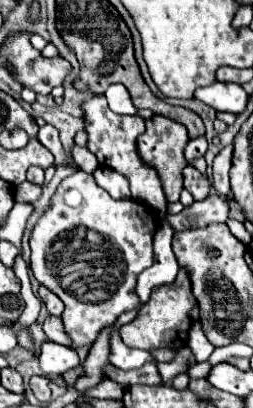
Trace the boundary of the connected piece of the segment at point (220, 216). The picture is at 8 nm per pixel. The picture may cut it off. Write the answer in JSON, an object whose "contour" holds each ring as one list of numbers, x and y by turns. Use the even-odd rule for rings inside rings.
{"contour":[[211,194,203,202,193,202,189,208,183,208,177,216,165,216,173,230,183,230,185,226,203,228,203,224,225,222,229,216,229,202,217,194]]}

